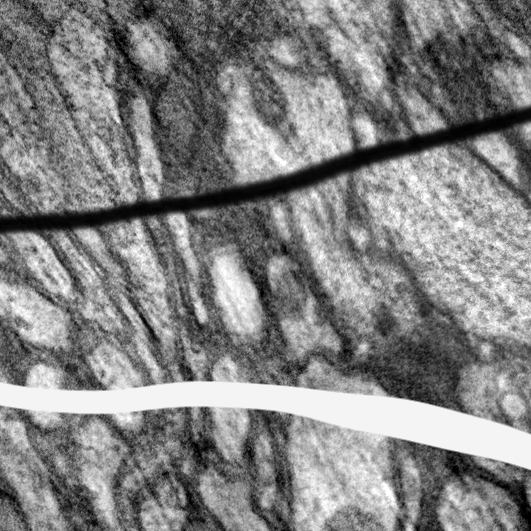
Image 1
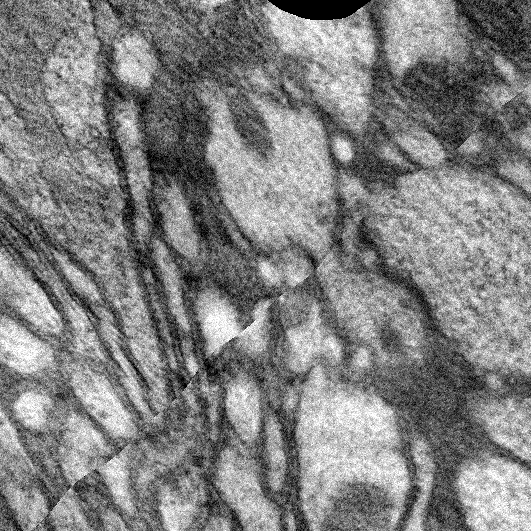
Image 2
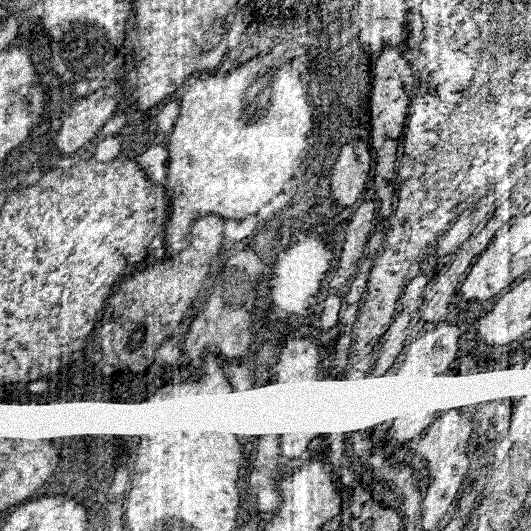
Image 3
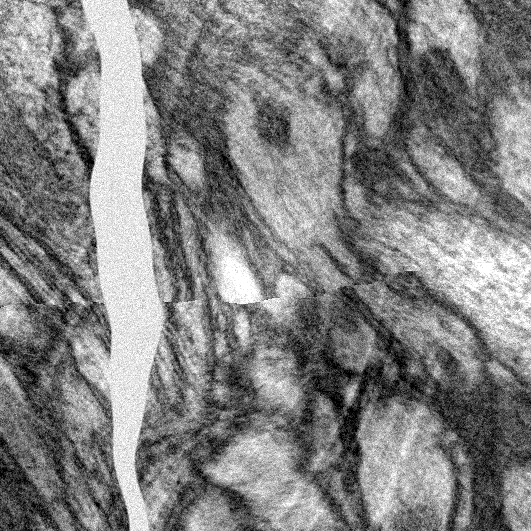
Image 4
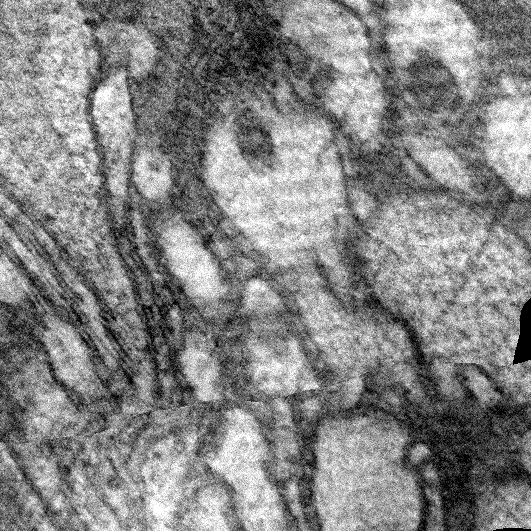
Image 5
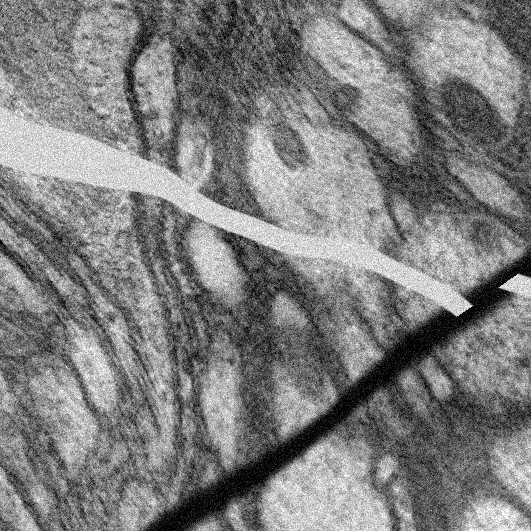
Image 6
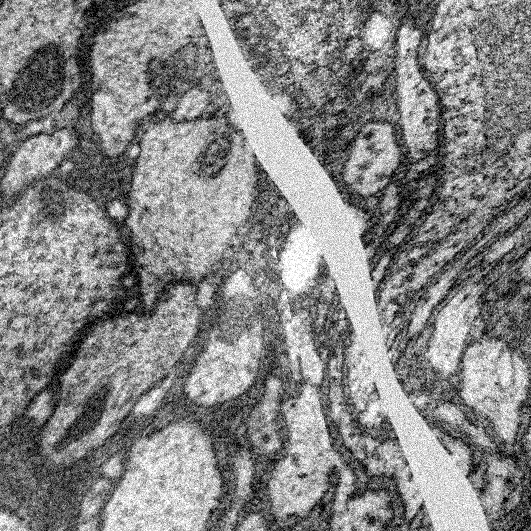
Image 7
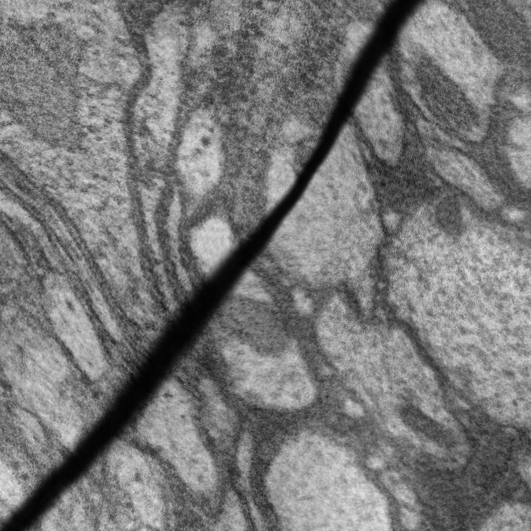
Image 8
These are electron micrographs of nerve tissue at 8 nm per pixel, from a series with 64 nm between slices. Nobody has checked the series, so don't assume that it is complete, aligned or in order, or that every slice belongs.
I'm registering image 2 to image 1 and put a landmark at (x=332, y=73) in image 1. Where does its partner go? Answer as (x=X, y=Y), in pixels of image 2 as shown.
(x=308, y=100)

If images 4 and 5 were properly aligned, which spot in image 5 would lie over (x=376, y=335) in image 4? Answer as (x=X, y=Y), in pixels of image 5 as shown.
(x=302, y=349)

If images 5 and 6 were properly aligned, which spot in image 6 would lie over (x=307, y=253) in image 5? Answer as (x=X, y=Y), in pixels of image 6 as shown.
(x=336, y=268)

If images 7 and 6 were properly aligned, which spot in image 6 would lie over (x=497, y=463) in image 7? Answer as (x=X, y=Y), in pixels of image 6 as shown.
(x=86, y=495)

